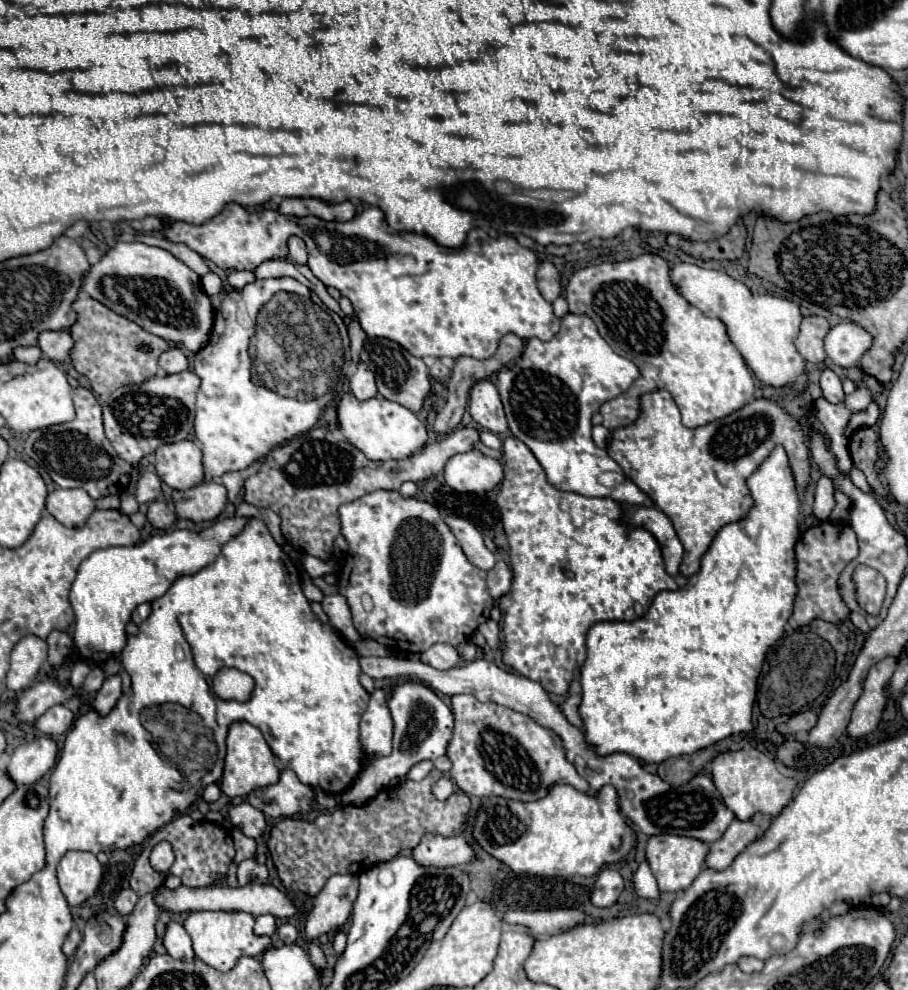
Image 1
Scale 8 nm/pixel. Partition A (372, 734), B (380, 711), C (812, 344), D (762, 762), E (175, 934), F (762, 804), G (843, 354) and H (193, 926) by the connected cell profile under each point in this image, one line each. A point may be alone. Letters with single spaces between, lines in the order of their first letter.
A B
C
D F
E
G
H

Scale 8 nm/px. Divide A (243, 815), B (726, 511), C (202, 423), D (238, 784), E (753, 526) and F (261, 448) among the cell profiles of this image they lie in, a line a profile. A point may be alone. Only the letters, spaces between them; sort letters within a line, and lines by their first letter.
A
B
C F
D
E

